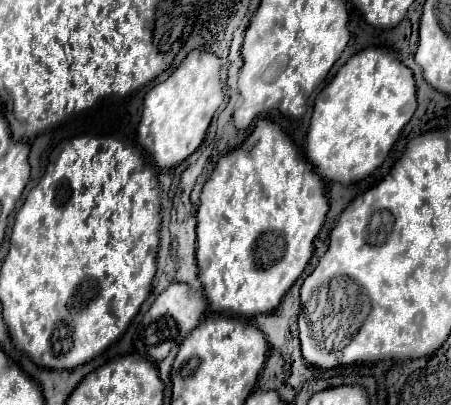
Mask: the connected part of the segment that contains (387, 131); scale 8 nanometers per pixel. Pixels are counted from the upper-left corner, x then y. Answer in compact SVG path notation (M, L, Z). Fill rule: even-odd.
M361 50L317 94L307 132L307 158L329 182L353 184L373 174L417 110L413 72L389 50Z

